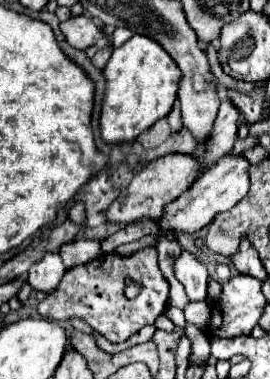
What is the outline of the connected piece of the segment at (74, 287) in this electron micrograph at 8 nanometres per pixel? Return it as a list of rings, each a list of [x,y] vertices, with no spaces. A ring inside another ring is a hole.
[[[144,248],[132,256],[104,254],[88,264],[66,270],[58,288],[38,304],[38,312],[40,316],[52,320],[84,318],[96,332],[100,332],[110,342],[124,342],[134,332],[138,332],[138,328],[154,324],[154,320],[160,314],[164,314],[166,306],[168,306],[168,282],[164,280],[156,264],[156,250]],[[126,276],[130,276],[132,282],[140,284],[140,294],[134,300],[126,300],[124,296]]]

